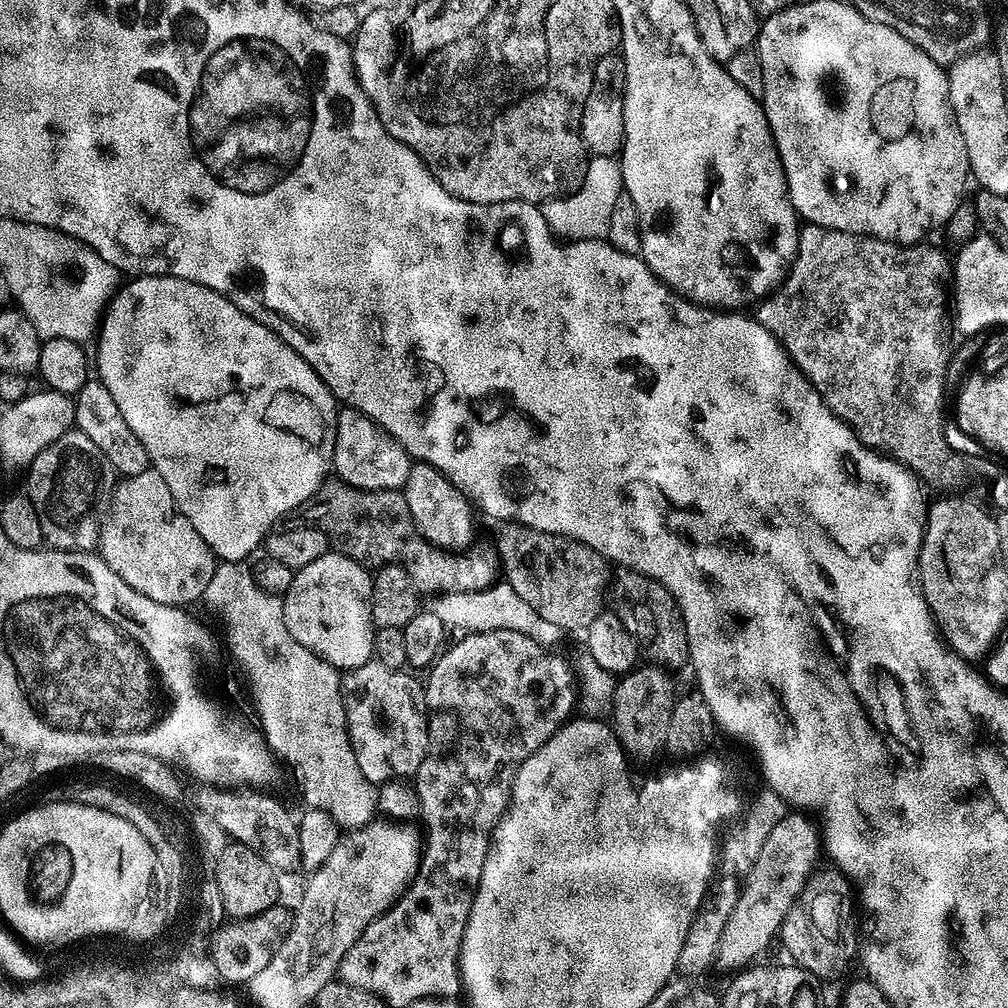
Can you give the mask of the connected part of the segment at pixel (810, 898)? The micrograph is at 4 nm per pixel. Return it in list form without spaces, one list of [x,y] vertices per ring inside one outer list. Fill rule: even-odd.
[[[827,867],[813,871],[802,894],[790,906],[778,937],[792,955],[791,963],[804,968],[820,982],[838,979],[858,952],[858,928],[852,925],[853,885],[843,872]]]

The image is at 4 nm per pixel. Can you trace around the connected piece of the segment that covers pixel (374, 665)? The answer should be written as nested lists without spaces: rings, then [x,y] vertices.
[[[375,658],[357,668],[347,669],[343,673],[340,693],[344,695],[348,740],[352,743],[354,758],[358,758],[358,770],[366,774],[371,784],[379,786],[395,781],[397,778],[415,777],[418,766],[430,751],[430,745],[428,745],[429,713],[422,699],[422,684],[411,675],[415,676],[411,671],[391,668]]]

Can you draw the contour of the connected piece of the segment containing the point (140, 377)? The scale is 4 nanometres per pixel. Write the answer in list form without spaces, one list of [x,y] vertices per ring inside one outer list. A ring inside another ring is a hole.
[[[137,276],[129,279],[108,301],[100,321],[98,339],[95,344],[95,375],[106,386],[106,390],[110,390],[122,418],[126,418],[130,430],[138,434],[138,442],[146,446],[148,463],[158,474],[162,474],[166,486],[170,486],[170,494],[174,498],[176,509],[188,519],[190,526],[194,526],[194,530],[198,530],[198,534],[202,534],[206,546],[210,546],[212,555],[221,561],[247,561],[249,559],[247,556],[255,548],[259,549],[269,532],[281,523],[279,520],[287,512],[288,515],[295,513],[296,509],[302,506],[302,502],[306,502],[306,498],[313,496],[318,486],[324,484],[332,468],[332,455],[336,441],[338,411],[336,397],[322,382],[322,378],[318,378],[314,369],[293,348],[286,346],[286,342],[282,342],[278,334],[254,322],[254,318],[238,310],[238,306],[234,306],[234,302],[230,302],[222,294],[198,282],[186,282],[182,278],[173,276]]]

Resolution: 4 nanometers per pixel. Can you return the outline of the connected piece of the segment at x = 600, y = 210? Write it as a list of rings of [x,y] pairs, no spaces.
[[[611,156],[591,157],[583,169],[582,179],[575,190],[555,200],[545,200],[539,205],[540,213],[548,224],[549,233],[564,242],[599,240],[607,237],[610,210],[614,208],[614,202],[618,202],[623,186],[624,179],[620,173],[619,159]]]

